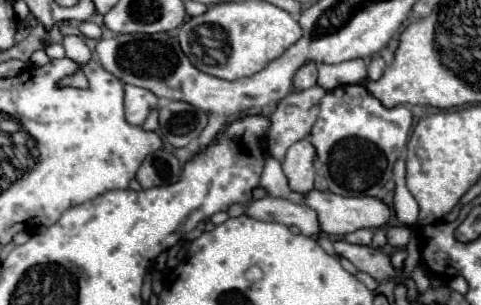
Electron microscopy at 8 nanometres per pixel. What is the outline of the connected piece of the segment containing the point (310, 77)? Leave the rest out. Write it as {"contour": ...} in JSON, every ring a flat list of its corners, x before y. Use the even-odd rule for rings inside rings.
{"contour":[[309,61,297,69,293,77,293,89,309,89,317,83,317,63]]}

